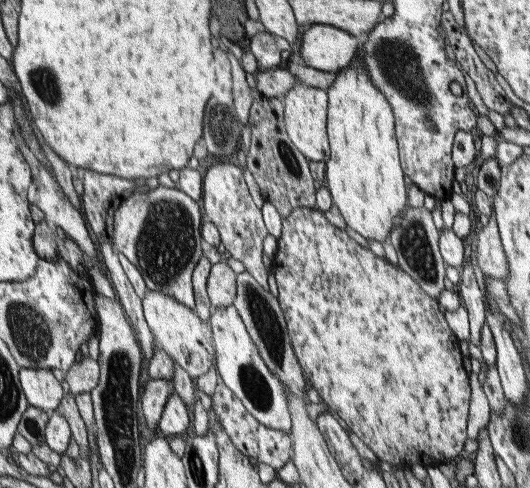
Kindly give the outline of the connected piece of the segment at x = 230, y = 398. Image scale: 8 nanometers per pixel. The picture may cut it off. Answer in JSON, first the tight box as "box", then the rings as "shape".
{"box":[212,378,290,472],"shape":[[[218,378],[216,382],[216,388],[214,388],[214,394],[212,394],[212,408],[216,410],[218,418],[220,418],[220,424],[224,426],[226,434],[230,436],[232,444],[246,456],[250,456],[252,460],[256,462],[262,462],[262,464],[268,464],[274,468],[274,472],[278,468],[282,468],[286,464],[286,460],[290,458],[290,440],[288,436],[282,432],[282,430],[274,430],[274,428],[268,428],[266,424],[260,424],[248,410],[246,406],[238,400],[238,396],[234,396],[234,392],[222,384],[222,380]]]}

